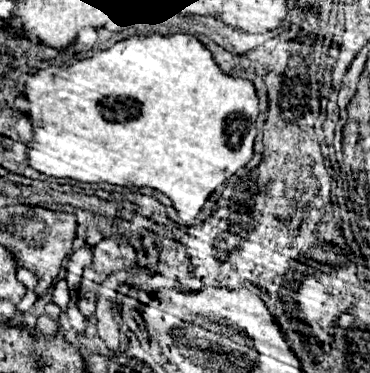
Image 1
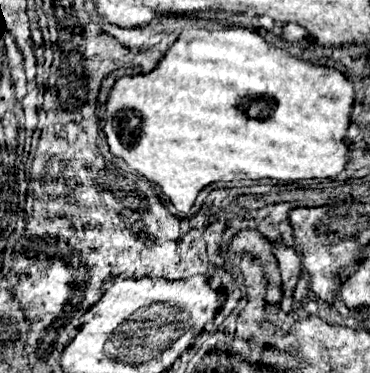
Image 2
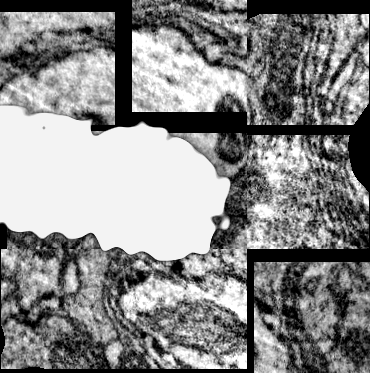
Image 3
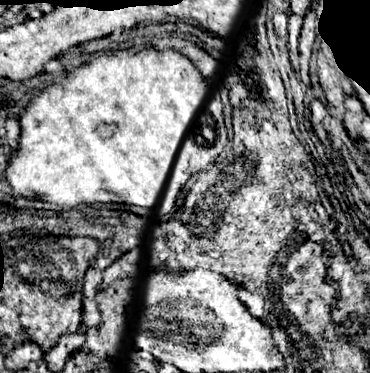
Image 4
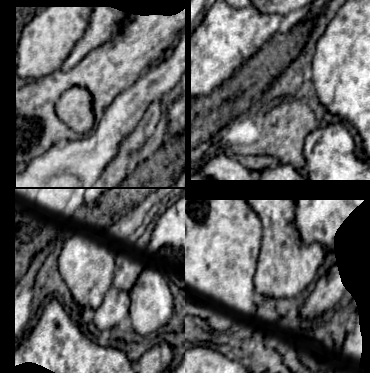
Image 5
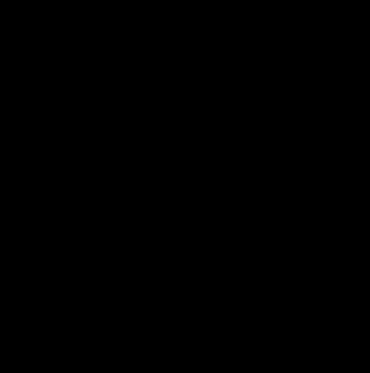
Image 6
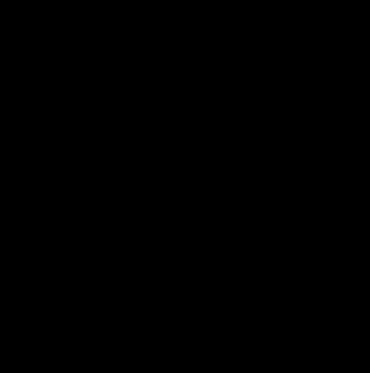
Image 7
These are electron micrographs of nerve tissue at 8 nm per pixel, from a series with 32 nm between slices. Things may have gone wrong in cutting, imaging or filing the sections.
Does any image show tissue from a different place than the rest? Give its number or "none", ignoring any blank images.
5

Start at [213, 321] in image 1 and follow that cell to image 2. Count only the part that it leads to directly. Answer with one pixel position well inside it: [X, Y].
[140, 328]

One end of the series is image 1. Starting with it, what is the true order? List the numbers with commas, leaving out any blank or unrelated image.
1, 2, 3, 4

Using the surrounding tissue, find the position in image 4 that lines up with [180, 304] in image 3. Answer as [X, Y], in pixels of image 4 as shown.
[163, 302]

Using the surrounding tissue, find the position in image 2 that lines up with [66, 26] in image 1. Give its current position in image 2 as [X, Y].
[314, 24]

